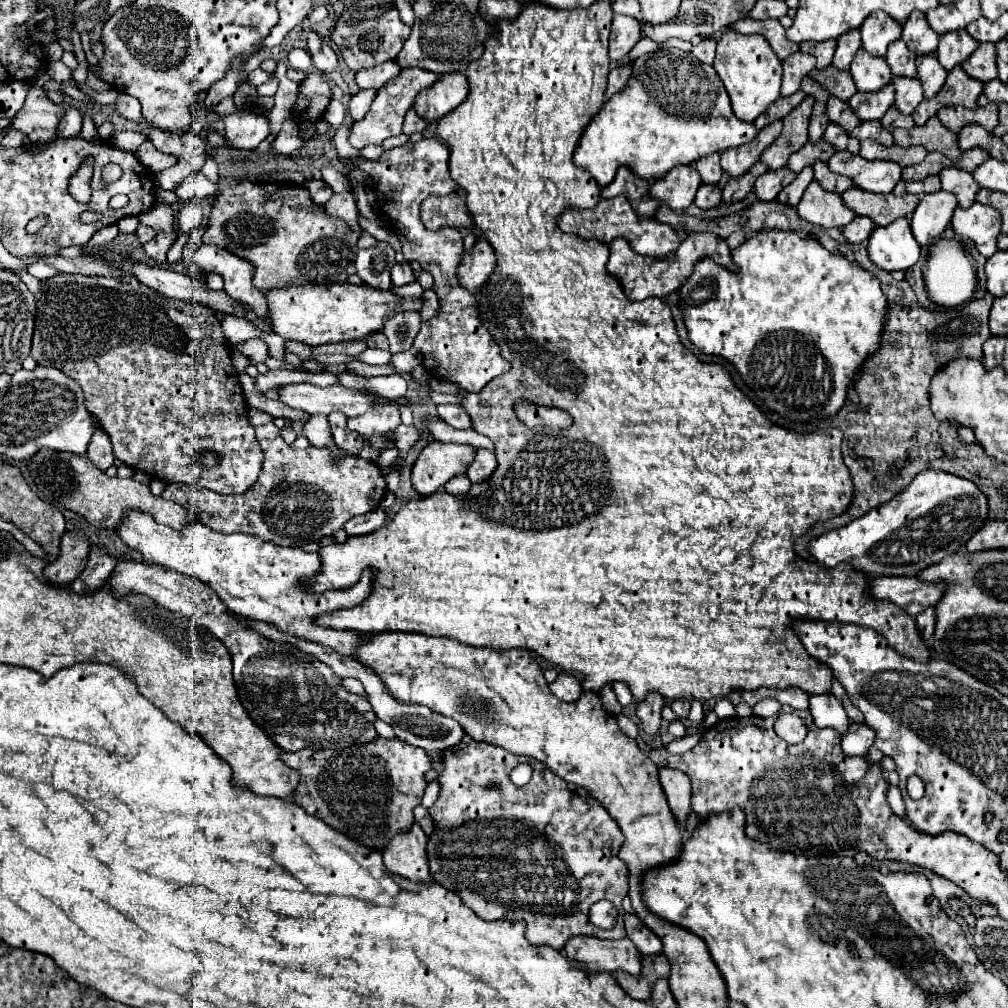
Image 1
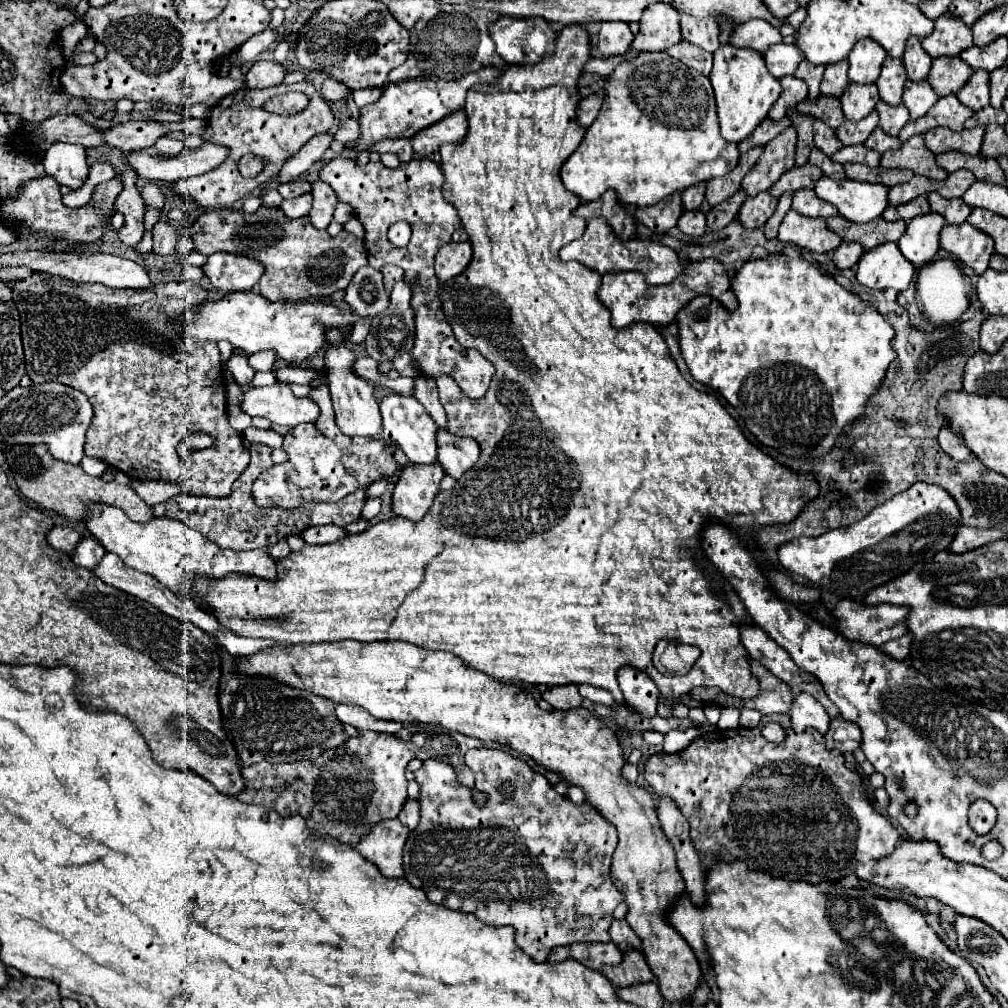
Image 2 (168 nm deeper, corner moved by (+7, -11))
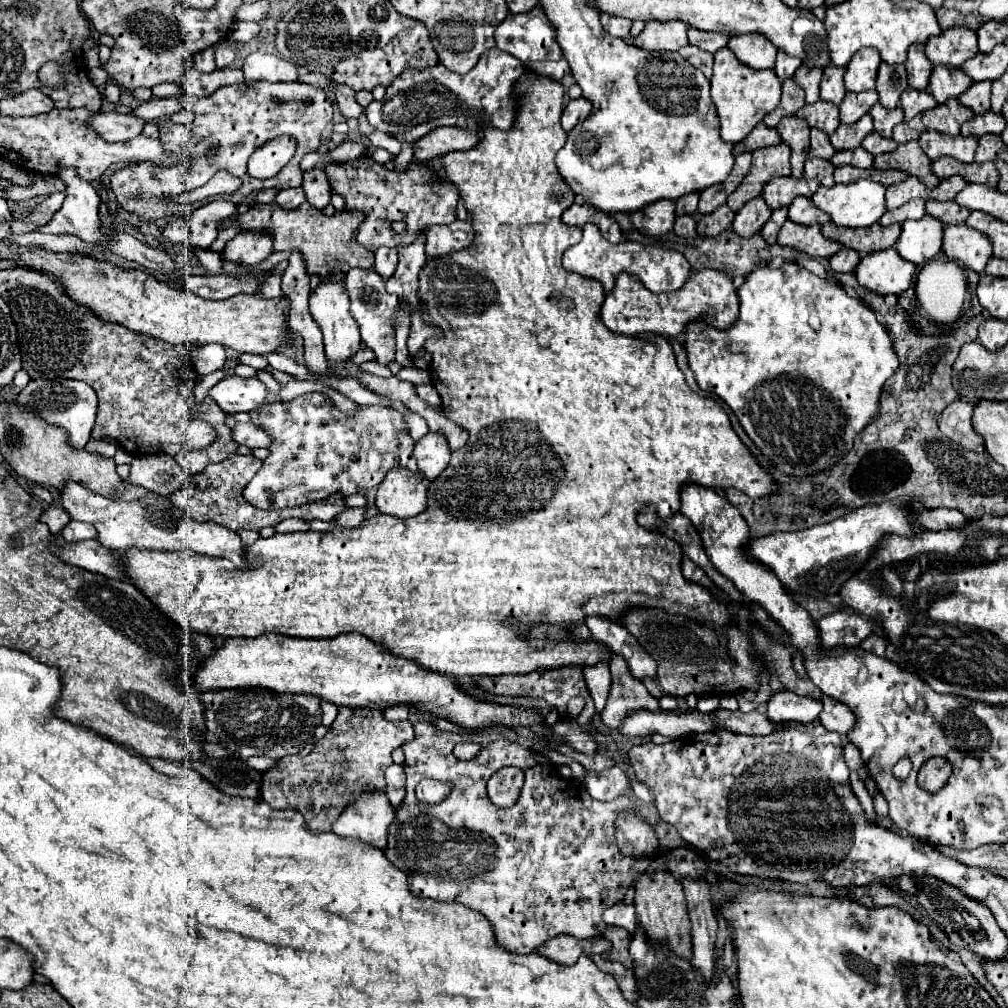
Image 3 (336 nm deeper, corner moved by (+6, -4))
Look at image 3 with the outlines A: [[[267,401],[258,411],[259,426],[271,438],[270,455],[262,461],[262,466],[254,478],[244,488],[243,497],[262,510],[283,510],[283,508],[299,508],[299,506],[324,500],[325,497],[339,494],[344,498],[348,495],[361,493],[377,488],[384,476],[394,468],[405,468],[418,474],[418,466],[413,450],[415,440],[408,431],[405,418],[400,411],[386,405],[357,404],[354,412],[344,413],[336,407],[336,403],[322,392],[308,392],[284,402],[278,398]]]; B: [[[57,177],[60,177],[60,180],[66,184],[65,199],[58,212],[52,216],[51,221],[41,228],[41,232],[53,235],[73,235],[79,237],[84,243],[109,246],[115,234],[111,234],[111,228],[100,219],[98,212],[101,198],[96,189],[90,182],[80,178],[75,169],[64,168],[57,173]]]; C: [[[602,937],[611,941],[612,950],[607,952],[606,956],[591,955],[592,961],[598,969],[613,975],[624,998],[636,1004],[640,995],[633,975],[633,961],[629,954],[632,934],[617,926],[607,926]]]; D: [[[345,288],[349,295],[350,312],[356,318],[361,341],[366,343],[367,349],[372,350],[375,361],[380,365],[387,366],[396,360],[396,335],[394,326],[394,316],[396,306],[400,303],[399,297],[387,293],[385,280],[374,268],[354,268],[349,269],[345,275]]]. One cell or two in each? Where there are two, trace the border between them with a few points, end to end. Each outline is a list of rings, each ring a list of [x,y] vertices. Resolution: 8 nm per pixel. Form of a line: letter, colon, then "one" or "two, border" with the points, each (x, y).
A: one
B: one
C: two, border (604, 956), (621, 962), (632, 969)
D: one

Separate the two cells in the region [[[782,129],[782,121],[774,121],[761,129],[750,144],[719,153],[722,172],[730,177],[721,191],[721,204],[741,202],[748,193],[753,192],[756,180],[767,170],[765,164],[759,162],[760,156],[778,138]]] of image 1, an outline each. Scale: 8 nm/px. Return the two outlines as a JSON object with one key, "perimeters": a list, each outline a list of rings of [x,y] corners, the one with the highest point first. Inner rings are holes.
{"perimeters":[[[[781,120],[774,121],[766,128],[761,129],[750,144],[742,145],[741,148],[730,148],[726,152],[719,153],[720,167],[728,177],[735,179],[749,172],[749,169],[759,162],[762,153],[772,145],[782,132],[783,123]]],[[[756,162],[749,172],[744,173],[738,178],[730,178],[726,186],[721,191],[722,200],[721,204],[733,204],[741,202],[748,193],[753,192],[754,184],[760,175],[766,172],[765,164]]]]}

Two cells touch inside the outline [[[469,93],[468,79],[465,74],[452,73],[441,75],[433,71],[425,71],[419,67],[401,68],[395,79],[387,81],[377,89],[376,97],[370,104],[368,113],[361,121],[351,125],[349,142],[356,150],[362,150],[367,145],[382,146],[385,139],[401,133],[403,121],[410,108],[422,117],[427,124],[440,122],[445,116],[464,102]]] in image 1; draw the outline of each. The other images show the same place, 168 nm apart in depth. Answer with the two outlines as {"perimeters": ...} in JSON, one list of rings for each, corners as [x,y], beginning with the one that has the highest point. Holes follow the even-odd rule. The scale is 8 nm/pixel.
{"perimeters":[[[[419,67],[401,68],[400,74],[395,79],[387,81],[383,87],[377,89],[376,97],[361,121],[352,123],[349,136],[350,145],[356,150],[362,150],[367,145],[382,146],[385,139],[400,134],[405,116],[409,109],[413,108],[416,96],[425,89],[433,88],[438,80],[441,80],[440,74],[433,73],[433,71],[425,71]]],[[[465,74],[441,75],[441,80],[433,88],[425,89],[416,96],[413,111],[427,124],[440,122],[464,102],[468,93],[469,84]]]]}

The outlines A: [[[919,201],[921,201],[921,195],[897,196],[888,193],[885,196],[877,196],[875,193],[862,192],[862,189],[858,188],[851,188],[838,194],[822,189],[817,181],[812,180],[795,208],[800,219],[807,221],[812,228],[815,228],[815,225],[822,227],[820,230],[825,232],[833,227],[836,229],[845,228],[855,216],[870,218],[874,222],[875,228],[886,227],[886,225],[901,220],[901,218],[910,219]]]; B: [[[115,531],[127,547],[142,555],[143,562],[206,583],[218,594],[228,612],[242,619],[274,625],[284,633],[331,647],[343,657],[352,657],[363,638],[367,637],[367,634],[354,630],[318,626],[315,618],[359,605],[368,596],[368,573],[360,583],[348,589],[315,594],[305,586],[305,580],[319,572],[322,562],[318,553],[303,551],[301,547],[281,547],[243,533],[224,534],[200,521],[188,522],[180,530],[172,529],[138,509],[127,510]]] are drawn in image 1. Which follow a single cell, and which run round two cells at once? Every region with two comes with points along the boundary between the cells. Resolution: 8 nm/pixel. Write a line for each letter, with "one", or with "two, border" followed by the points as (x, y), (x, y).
A: two, border (841, 194), (842, 202), (855, 215)
B: one

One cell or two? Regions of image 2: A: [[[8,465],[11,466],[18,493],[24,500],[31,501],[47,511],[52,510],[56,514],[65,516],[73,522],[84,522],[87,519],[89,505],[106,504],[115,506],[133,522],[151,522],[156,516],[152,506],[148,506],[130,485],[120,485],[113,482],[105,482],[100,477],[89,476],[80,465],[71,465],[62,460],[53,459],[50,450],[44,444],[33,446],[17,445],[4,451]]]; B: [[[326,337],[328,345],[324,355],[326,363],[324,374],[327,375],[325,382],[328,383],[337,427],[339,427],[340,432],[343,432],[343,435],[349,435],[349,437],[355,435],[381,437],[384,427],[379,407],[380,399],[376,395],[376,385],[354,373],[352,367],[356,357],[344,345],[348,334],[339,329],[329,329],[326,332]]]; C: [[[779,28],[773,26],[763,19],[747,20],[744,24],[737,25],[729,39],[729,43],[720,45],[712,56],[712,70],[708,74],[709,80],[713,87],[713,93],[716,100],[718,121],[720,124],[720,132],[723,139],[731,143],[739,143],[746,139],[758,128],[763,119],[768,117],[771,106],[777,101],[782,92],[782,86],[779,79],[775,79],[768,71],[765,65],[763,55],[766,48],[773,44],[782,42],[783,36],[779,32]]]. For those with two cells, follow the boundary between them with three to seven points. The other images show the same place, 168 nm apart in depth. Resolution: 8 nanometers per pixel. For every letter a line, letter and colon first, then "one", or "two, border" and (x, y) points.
A: one
B: one
C: two, border (729, 43), (737, 47), (751, 48), (761, 55)

